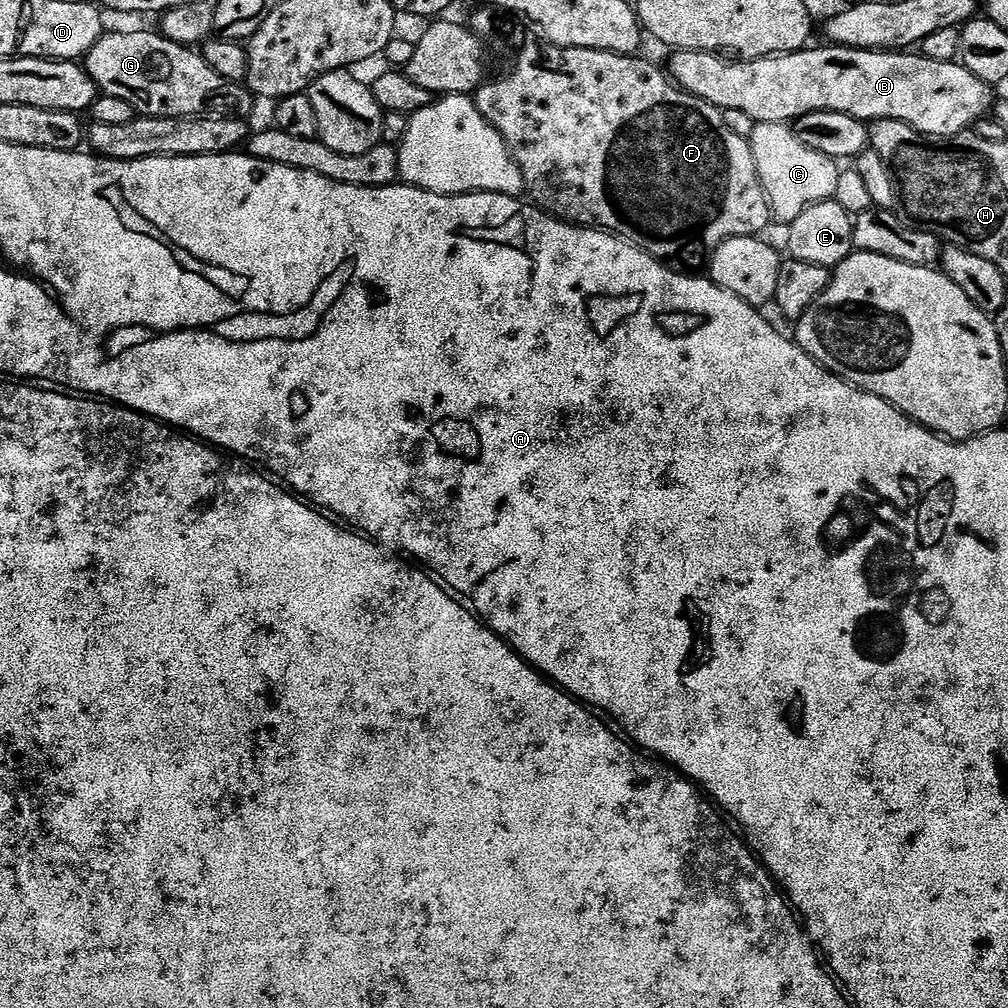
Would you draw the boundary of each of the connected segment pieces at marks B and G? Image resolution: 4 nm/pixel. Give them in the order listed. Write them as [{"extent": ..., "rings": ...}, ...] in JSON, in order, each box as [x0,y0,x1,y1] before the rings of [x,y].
[{"extent":[670,46,993,138],"rings":[[[809,46],[798,52],[785,52],[779,56],[764,56],[760,60],[740,60],[739,62],[733,62],[731,59],[714,52],[681,52],[676,50],[671,53],[672,68],[670,67],[670,75],[684,91],[694,94],[706,102],[710,102],[714,107],[721,110],[743,110],[745,114],[750,114],[750,118],[754,118],[757,124],[788,124],[789,122],[802,119],[806,114],[814,114],[822,110],[834,110],[842,114],[850,114],[854,118],[865,122],[875,122],[878,120],[906,122],[911,128],[917,128],[918,131],[923,132],[929,138],[937,138],[936,136],[951,138],[959,136],[961,132],[969,131],[973,125],[985,119],[993,111],[993,89],[985,84],[984,81],[978,79],[969,68],[965,68],[963,63],[934,62],[933,60],[928,60],[923,54],[908,56],[912,54],[905,54],[900,50],[873,50],[871,48],[845,48],[843,46],[827,47],[815,48],[815,46]]]},{"extent":[86,31,254,120],"rings":[[[105,31],[97,44],[88,51],[86,67],[90,78],[103,95],[122,98],[130,102],[141,116],[170,118],[171,120],[190,120],[207,114],[209,117],[227,116],[229,118],[248,118],[252,112],[254,96],[247,87],[231,84],[222,74],[210,67],[199,51],[176,44],[159,31],[153,32],[112,32]]]}]

